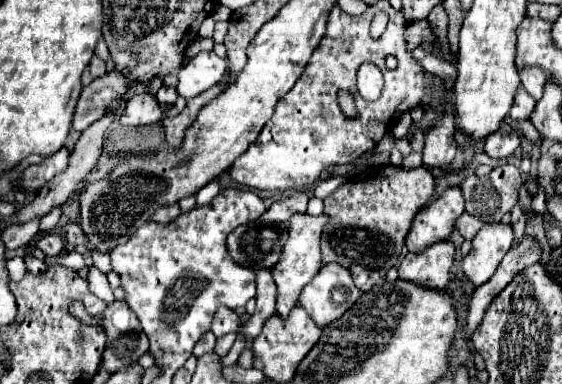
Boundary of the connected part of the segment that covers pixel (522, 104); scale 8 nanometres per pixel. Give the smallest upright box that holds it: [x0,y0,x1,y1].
[511,88,535,122]

